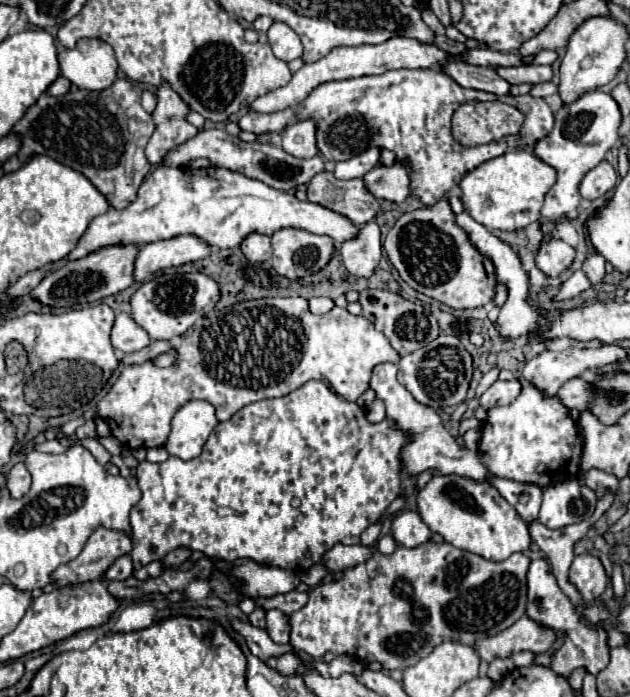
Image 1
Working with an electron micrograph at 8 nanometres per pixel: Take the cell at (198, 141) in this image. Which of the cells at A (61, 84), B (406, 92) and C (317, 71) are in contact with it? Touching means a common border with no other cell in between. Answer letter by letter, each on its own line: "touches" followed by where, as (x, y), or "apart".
A: apart
B: touches (323, 158)
C: apart

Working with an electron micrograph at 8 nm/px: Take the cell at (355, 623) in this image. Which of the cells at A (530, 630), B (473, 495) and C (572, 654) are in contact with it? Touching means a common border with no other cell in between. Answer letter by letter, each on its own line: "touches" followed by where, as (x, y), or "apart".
A: touches (499, 632)
B: touches (481, 555)
C: touches (526, 588)

